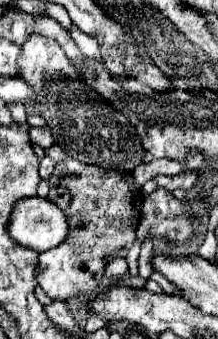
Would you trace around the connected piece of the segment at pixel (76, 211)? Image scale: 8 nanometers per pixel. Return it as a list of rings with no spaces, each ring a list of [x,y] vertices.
[[[72,157],[54,167],[48,199],[68,217],[70,235],[66,243],[44,251],[38,259],[36,281],[52,301],[72,301],[92,295],[106,265],[116,257],[126,257],[134,243],[134,227],[140,219],[142,191],[136,187],[132,173],[86,165]]]

